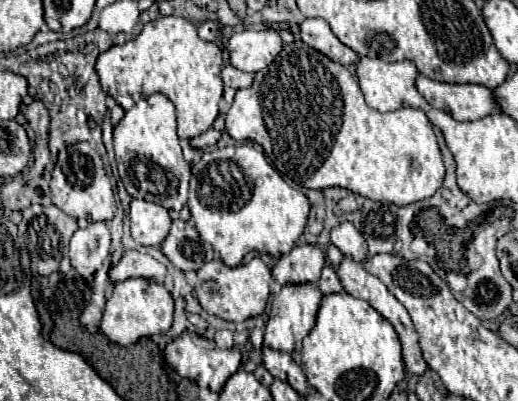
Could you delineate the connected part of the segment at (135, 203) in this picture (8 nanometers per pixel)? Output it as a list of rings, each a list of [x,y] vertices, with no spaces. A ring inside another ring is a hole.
[[[137,198],[131,200],[129,218],[133,240],[143,246],[161,246],[171,226],[171,216],[163,206]]]

